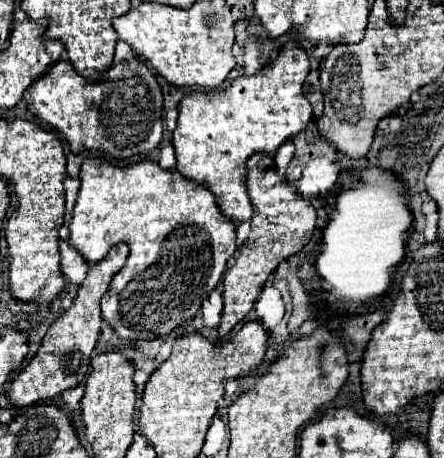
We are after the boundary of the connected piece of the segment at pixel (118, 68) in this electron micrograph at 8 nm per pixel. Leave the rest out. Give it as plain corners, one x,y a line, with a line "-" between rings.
137,58
113,64
105,72
105,78
97,82
79,76
75,68
69,64
69,60
59,60
57,64
53,64
49,72
45,72
45,76
37,78
37,82
33,82
25,90
25,100
27,100
27,110
39,122
57,130
65,138
73,154
79,154
81,150
101,150
103,154
115,160
131,160
131,158
145,158
161,142
161,132
163,132
161,88
157,84
155,74

